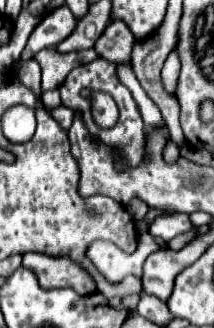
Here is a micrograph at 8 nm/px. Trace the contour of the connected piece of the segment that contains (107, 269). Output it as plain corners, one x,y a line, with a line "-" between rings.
143,234
139,238
139,246
137,246
137,250
133,254
123,252
115,244
111,244
111,242
95,240
93,244
87,246
85,256
93,262
93,266
99,270
99,274
109,284
117,286
129,274
141,279
143,262
155,250
159,250
157,242
149,234

